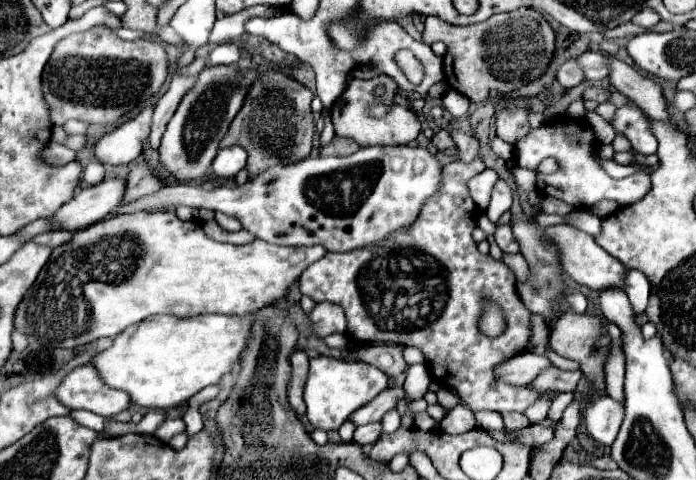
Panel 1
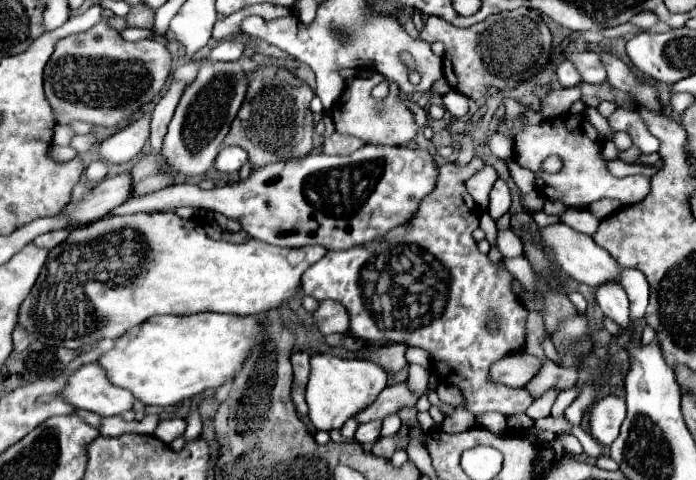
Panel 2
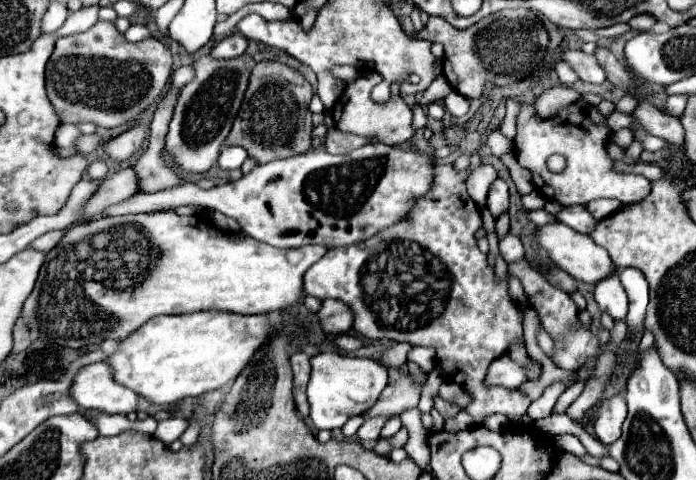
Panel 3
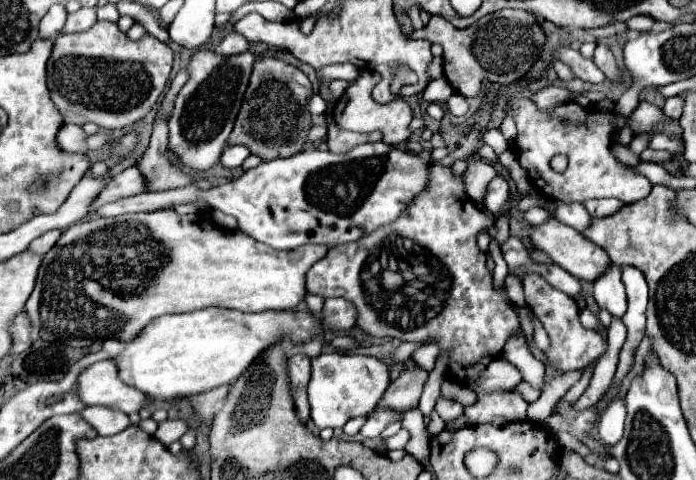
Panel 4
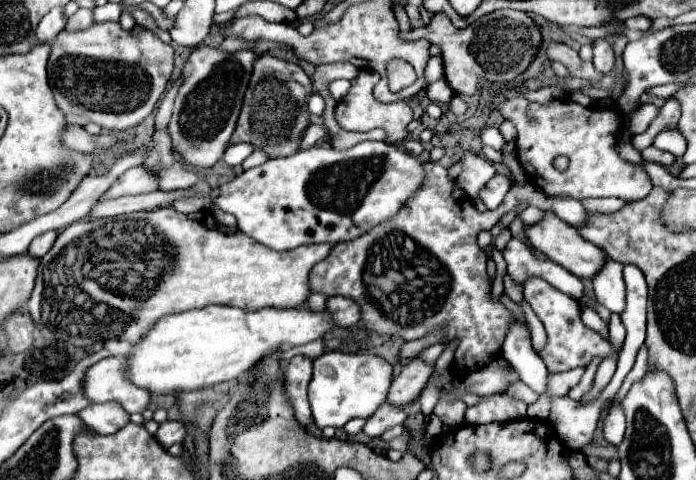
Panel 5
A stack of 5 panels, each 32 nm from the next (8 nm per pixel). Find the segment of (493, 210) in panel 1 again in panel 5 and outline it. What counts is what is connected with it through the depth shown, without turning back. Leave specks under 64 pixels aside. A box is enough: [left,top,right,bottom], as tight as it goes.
[480,174,510,210]

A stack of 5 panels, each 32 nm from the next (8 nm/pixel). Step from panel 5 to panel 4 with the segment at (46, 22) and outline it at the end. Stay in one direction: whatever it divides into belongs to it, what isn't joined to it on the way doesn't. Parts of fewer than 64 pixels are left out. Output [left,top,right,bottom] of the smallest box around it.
[40,4,66,38]

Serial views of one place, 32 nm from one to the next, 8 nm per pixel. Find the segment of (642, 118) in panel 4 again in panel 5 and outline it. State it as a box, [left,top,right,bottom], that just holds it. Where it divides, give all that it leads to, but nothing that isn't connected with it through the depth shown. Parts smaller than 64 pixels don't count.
[626,104,658,135]

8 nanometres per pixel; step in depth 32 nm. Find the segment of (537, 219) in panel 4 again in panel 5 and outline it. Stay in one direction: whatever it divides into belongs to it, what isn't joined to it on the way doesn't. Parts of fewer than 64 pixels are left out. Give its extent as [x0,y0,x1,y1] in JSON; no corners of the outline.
[520,206,544,224]

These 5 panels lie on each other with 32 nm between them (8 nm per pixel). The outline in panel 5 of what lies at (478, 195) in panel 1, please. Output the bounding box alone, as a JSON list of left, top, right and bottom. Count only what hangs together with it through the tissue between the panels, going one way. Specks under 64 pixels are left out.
[456,152,496,198]

